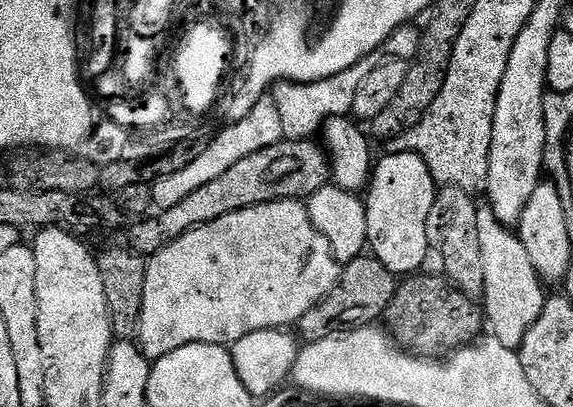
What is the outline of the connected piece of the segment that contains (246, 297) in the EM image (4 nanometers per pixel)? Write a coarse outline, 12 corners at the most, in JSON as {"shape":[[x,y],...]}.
{"shape":[[302,200],[149,255],[151,360],[290,328],[343,267]]}

